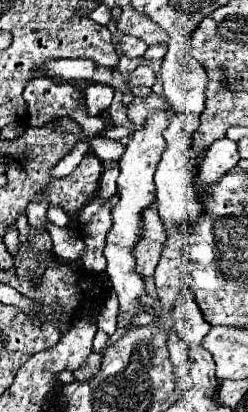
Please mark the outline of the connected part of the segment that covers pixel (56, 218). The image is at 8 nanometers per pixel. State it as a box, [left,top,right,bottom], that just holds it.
[49,206,69,228]

